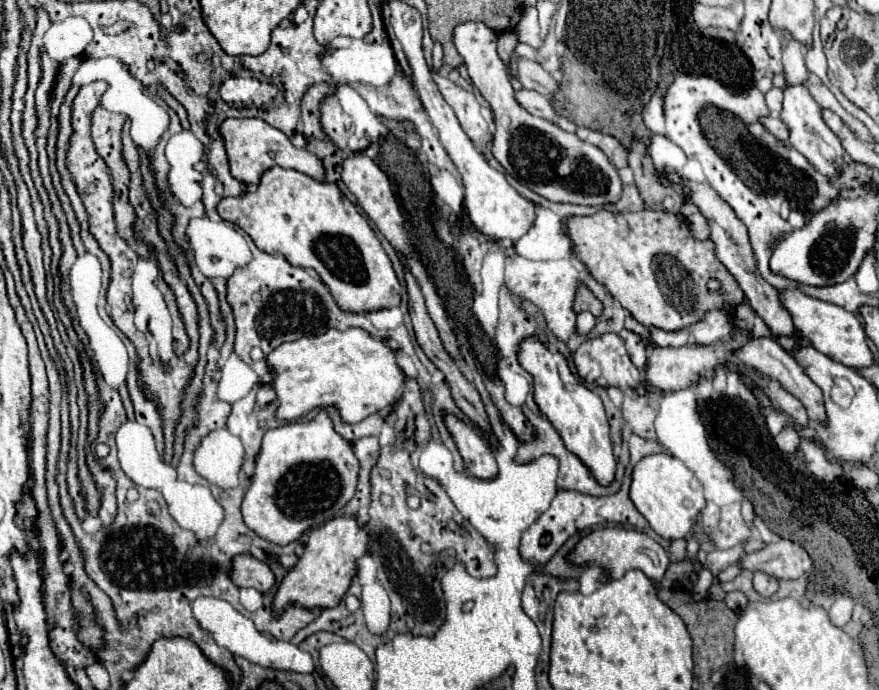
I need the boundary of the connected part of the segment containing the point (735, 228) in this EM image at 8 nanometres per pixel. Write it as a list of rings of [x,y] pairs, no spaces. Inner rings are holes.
[[[685,180],[685,184],[689,184],[689,188],[693,188],[693,196],[689,196],[687,202],[699,206],[701,214],[707,218],[709,228],[711,228],[711,236],[709,238],[715,242],[717,258],[735,276],[735,280],[739,282],[741,290],[745,292],[745,298],[751,304],[751,308],[763,318],[763,322],[769,326],[769,330],[775,336],[793,336],[793,338],[799,340],[801,336],[799,336],[797,328],[793,326],[791,314],[783,308],[783,304],[779,300],[779,292],[771,284],[761,280],[761,276],[759,276],[759,272],[755,268],[755,260],[753,260],[753,250],[751,250],[751,244],[749,244],[747,228],[741,224],[741,220],[737,220],[737,216],[733,216],[733,210],[719,198],[719,194],[709,184],[697,184],[697,182],[689,182],[689,180]]]

